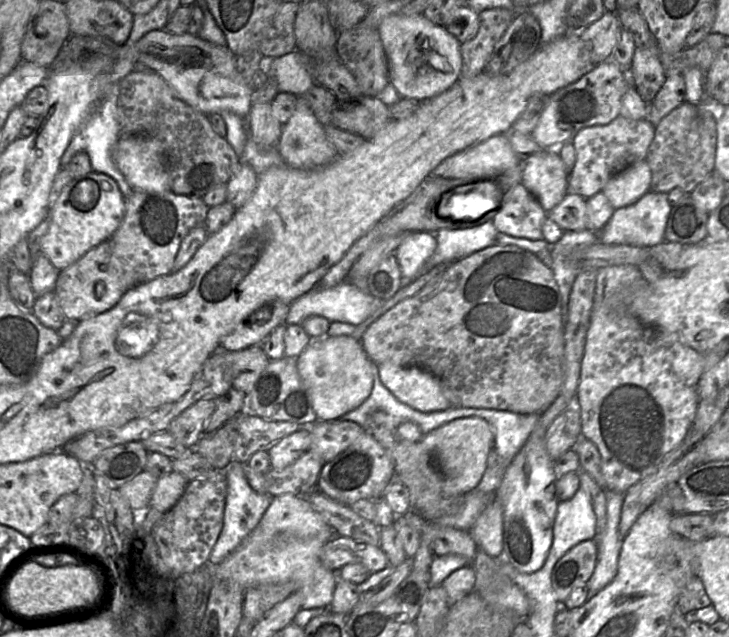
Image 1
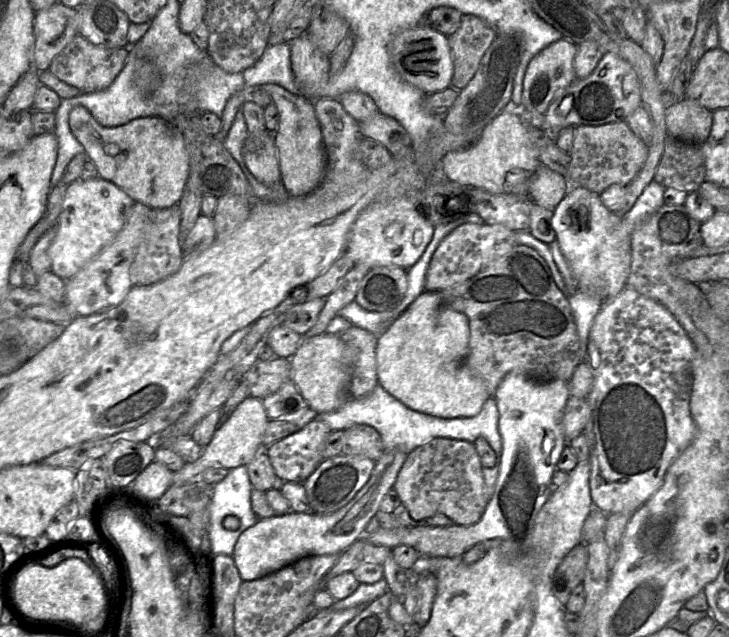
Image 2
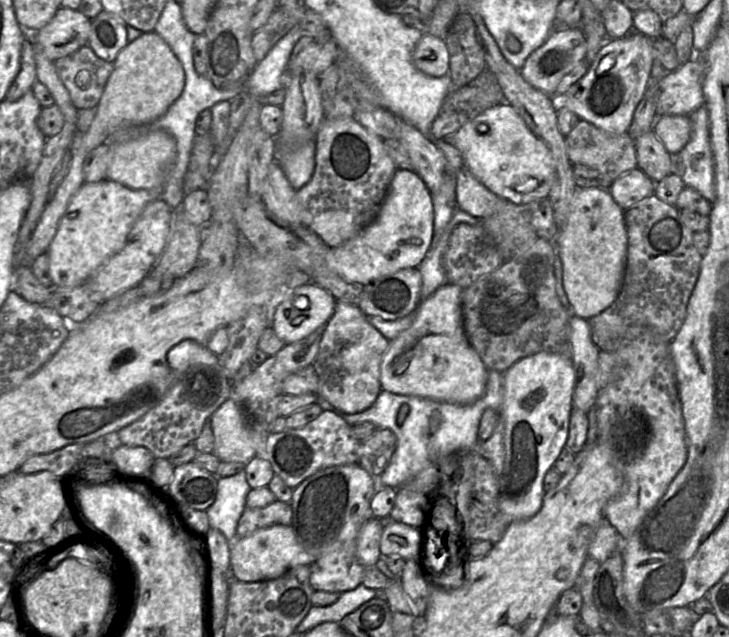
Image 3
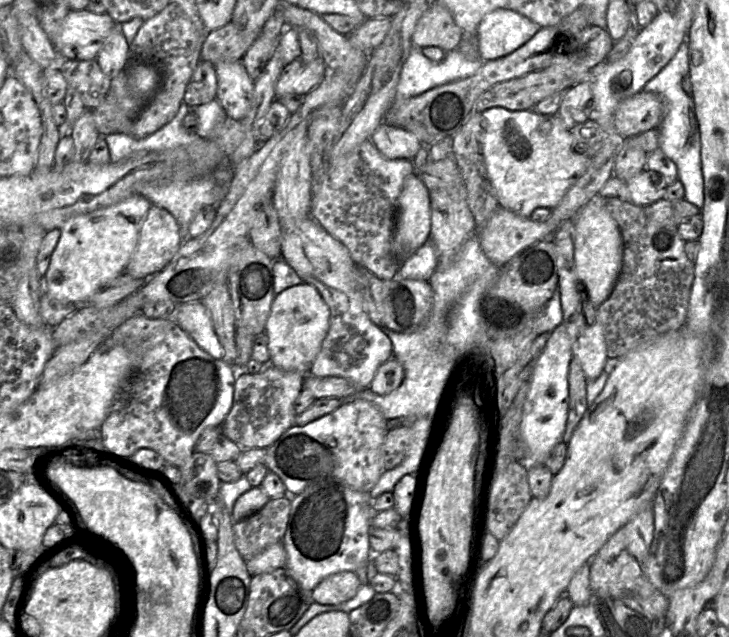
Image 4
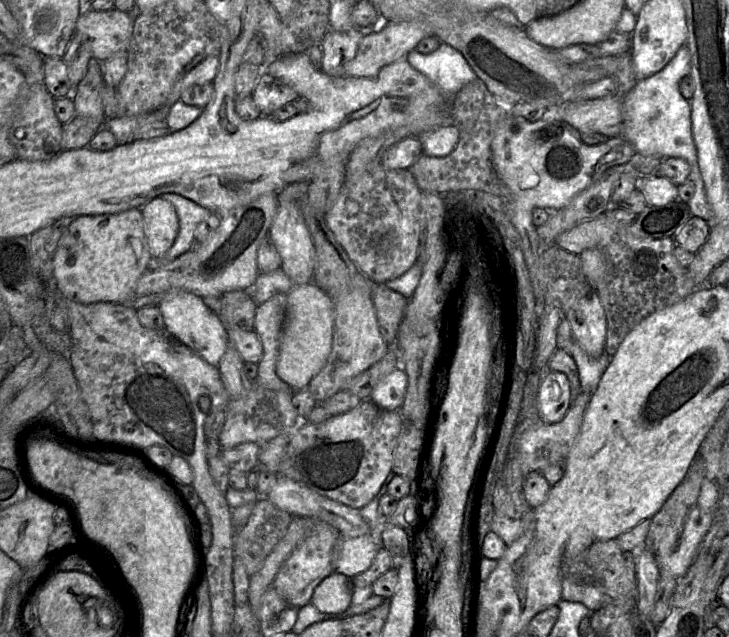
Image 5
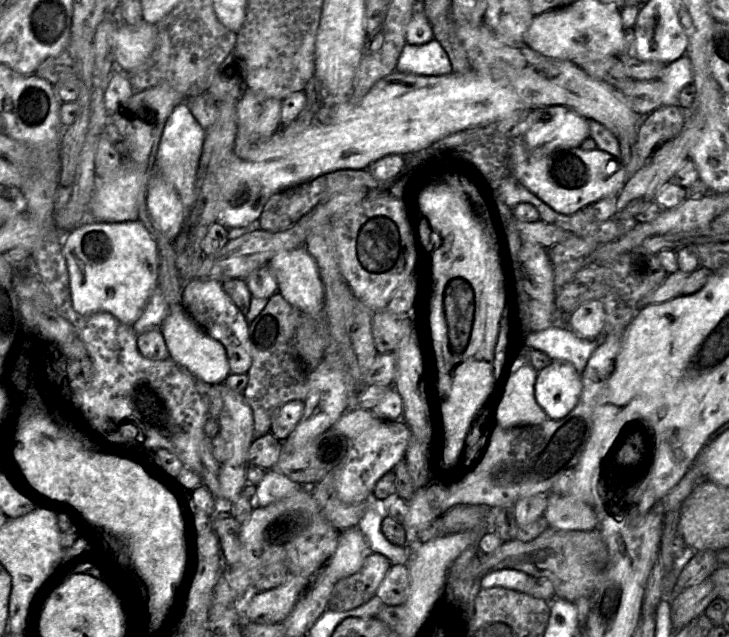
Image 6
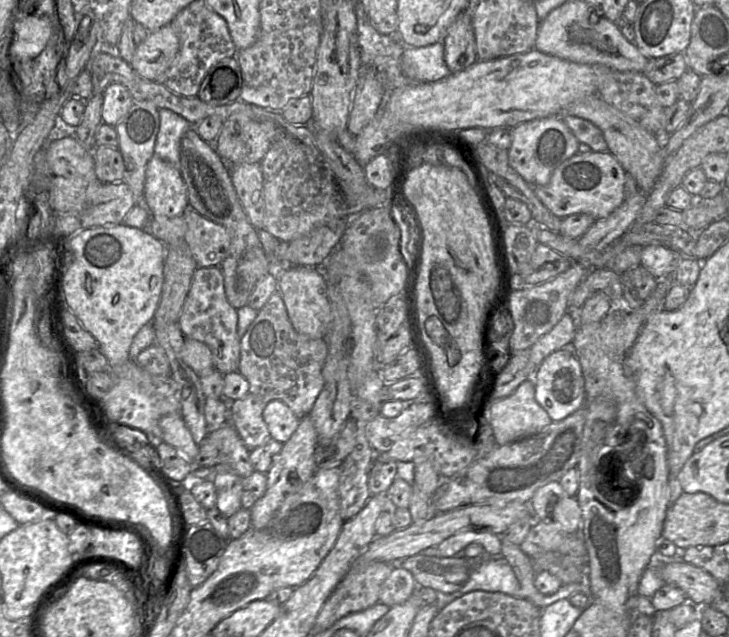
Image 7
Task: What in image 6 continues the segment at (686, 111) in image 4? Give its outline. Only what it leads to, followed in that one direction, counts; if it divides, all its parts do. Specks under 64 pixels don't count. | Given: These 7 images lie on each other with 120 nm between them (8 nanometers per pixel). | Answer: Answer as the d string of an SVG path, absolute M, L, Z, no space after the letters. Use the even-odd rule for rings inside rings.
M687 54L665 64L658 79L664 83L661 106L679 105L681 89L693 83L693 69Z

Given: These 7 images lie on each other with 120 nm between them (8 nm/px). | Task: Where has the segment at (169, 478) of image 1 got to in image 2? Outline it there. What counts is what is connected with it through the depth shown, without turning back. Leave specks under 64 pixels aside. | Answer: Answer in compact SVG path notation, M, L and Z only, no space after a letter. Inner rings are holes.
M247 397L236 407L230 417L217 428L211 442L203 448L202 456L195 462L186 462L180 470L173 473L172 484L183 484L197 480L204 470L211 467L223 467L230 470L239 466L247 466L264 450L262 440L268 421L262 401Z

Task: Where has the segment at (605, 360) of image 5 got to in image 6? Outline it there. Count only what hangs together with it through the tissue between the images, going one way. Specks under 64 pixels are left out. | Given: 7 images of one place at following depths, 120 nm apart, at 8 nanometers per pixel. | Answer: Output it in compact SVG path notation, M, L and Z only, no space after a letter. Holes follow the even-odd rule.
M552 326L526 335L524 343L527 349L541 351L553 360L572 364L582 374L590 356L599 345L599 339L584 339L567 326Z

